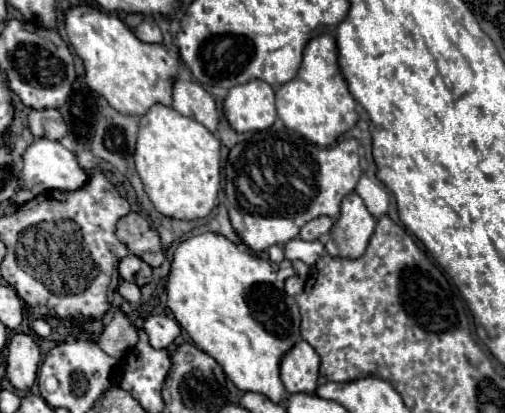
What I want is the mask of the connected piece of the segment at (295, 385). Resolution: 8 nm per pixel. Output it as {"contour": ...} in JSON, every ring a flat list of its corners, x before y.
{"contour":[[299,341,281,361,281,381,287,393,315,393,319,363,319,353,307,341]]}

